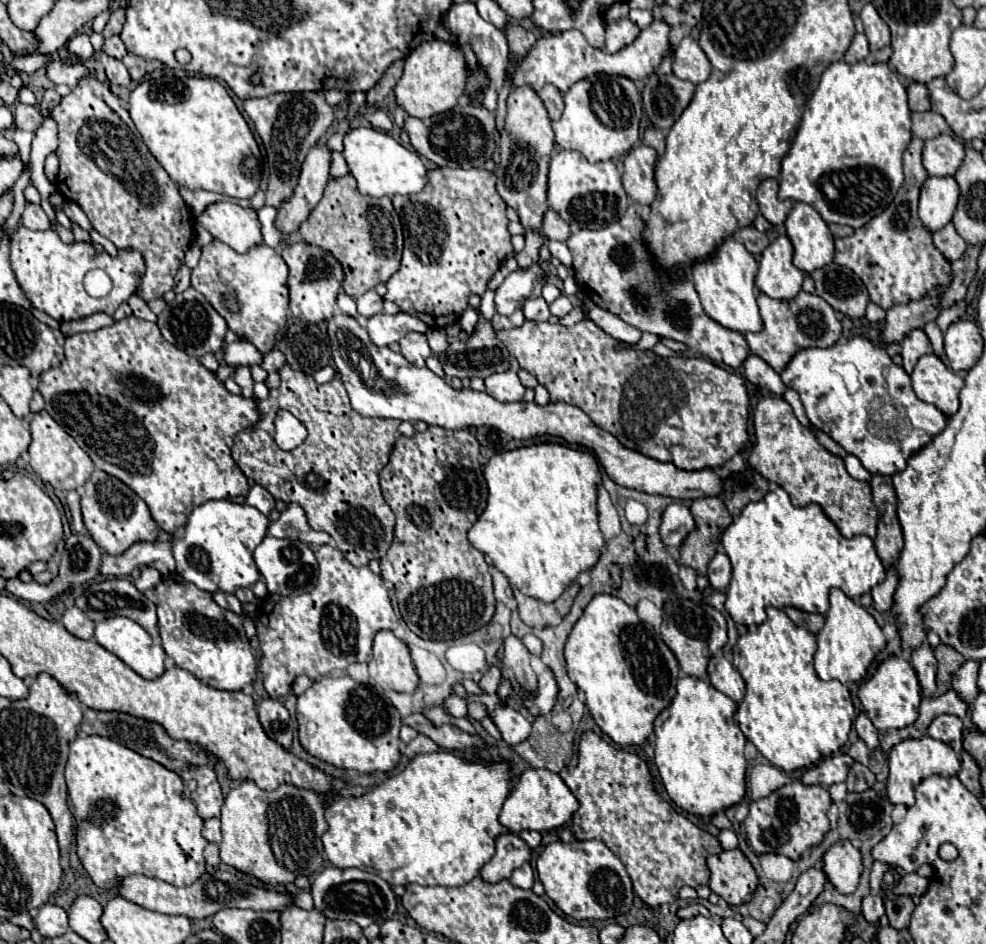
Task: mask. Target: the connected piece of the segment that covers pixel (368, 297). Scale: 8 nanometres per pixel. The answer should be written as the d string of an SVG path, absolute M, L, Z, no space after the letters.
M375 290L365 292L365 294L359 296L355 302L357 302L359 314L363 314L363 316L367 316L367 318L371 318L371 316L375 316L375 314L379 314L379 312L383 310L383 298L381 298Z

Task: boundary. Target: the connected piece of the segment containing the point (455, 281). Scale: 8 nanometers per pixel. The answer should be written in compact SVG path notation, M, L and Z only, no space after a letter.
M429 168L427 188L415 196L395 196L393 206L403 224L405 248L401 268L389 278L385 300L399 306L401 312L419 318L429 328L447 328L455 324L469 308L471 294L481 296L487 290L489 280L513 252L511 234L507 230L507 204L495 190L495 174L483 168Z

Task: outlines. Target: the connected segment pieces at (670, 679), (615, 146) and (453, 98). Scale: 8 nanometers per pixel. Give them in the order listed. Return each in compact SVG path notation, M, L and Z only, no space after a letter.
M597 594L581 618L573 626L565 642L565 660L569 678L585 694L585 704L595 720L595 724L621 748L643 746L653 734L653 722L675 696L675 684L679 680L679 664L669 646L661 640L661 634L643 620L639 620L635 608L627 606L621 598L609 594Z
M599 74L593 78L579 80L563 96L565 110L563 116L553 122L555 142L565 150L581 152L589 162L613 160L629 152L639 140L639 120L641 120L641 94L637 98L637 88L633 80L623 76Z
M439 40L423 42L405 58L403 74L393 88L395 104L401 106L409 116L431 118L439 112L451 110L457 104L457 98L463 94L465 80L467 80L467 66L459 46Z

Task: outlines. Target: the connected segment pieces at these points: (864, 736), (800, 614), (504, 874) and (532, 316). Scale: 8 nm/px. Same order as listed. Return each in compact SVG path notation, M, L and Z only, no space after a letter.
M861 712L855 720L855 730L859 734L861 740L865 740L865 744L869 748L879 748L879 730L873 726L873 722L869 720L867 712Z
M791 606L783 608L783 612L785 612L795 624L807 628L807 630L813 632L813 634L817 634L817 632L823 628L823 624L825 624L825 618L823 618L821 614L809 614L809 612L803 612L803 610L797 610L797 608L791 608Z
M503 834L497 838L495 856L481 868L479 876L481 880L487 880L487 884L495 884L509 878L511 872L523 862L529 862L529 858L531 848L517 834Z
M531 298L525 302L523 306L523 314L527 320L533 320L533 322L539 322L539 320L547 320L551 316L549 312L549 306L543 298Z

